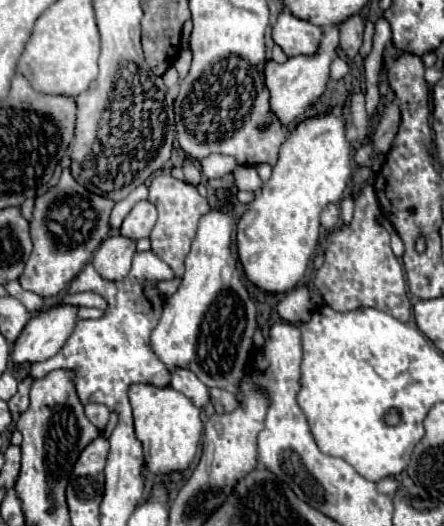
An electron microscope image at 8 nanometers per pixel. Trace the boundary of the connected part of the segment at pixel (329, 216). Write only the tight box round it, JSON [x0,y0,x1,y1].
[320,204,340,230]

